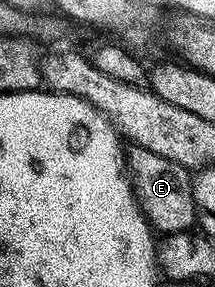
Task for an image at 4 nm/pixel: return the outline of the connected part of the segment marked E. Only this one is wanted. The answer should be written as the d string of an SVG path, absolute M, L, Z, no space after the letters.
M130 144L123 156L125 176L129 178L129 186L133 189L137 206L141 208L150 228L161 235L188 232L197 221L190 172L182 165L156 155L155 151L147 151L147 147Z

